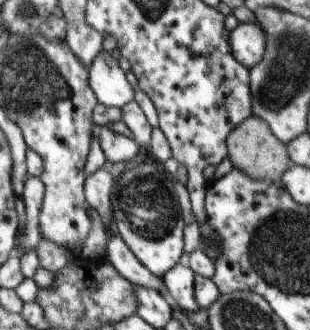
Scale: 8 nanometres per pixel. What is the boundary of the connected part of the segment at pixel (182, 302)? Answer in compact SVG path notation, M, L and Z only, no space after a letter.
M186 262L175 265L164 276L167 298L184 311L188 311L188 313L190 311L194 313L194 311L201 309L194 297L194 277L194 271L190 269L189 264Z

